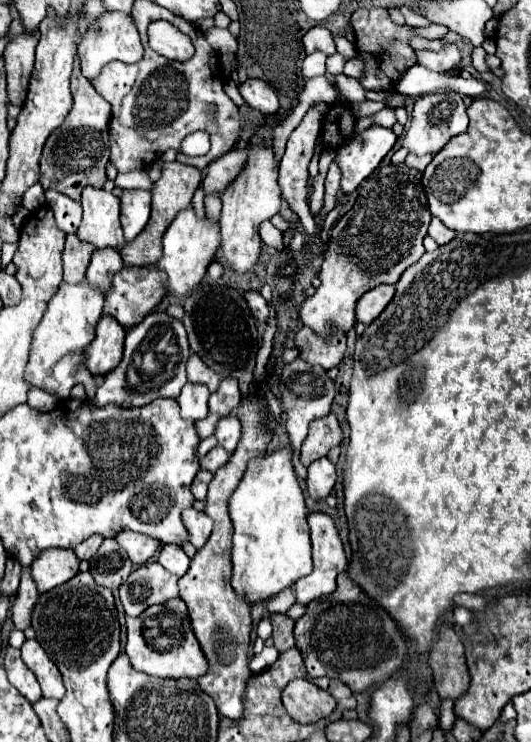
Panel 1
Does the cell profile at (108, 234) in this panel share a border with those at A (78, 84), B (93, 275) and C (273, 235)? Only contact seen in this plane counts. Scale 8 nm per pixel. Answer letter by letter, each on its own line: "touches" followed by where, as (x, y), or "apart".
A: touches (86, 187)
B: touches (107, 247)
C: apart

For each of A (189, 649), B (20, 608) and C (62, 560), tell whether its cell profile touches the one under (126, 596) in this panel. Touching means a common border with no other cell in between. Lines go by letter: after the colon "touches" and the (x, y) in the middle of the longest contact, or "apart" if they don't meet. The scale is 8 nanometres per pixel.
A: touches (151, 606)
B: apart
C: apart

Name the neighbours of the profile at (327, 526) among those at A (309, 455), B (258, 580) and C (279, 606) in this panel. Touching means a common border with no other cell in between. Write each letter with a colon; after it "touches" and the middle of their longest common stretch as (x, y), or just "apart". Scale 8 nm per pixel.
A: apart
B: touches (311, 549)
C: touches (295, 593)

